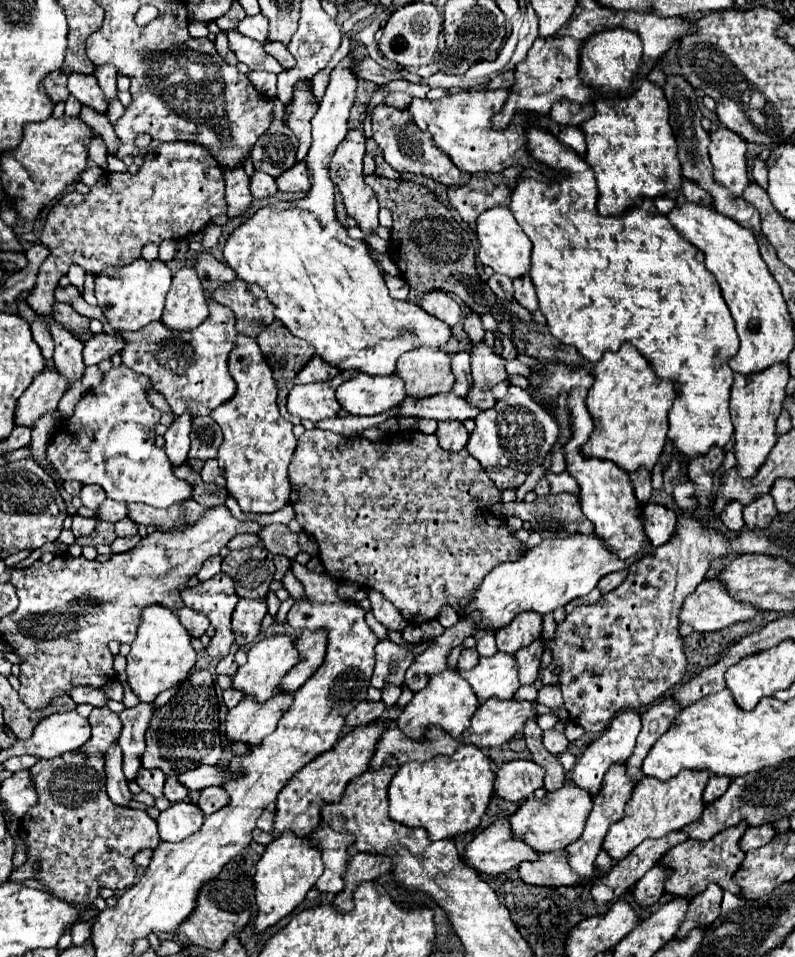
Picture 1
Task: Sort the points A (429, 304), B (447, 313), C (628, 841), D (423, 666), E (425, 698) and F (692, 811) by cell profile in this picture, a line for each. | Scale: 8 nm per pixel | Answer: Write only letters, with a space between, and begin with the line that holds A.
A B
C F
D
E

